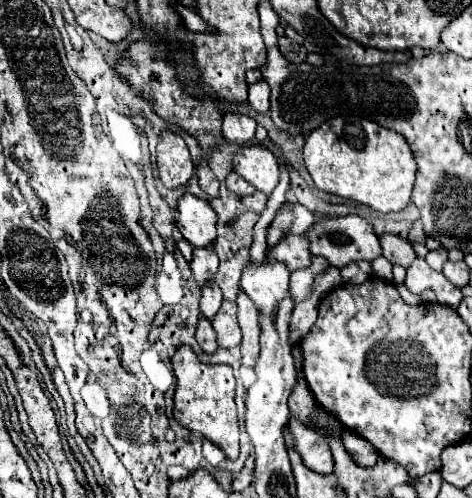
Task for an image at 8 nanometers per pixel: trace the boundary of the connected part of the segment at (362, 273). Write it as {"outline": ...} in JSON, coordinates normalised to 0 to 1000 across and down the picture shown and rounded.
{"outline":[[[758,524],[758,528],[737,528],[733,536],[720,540],[725,544],[725,560],[729,564],[746,564],[746,568],[763,568],[771,560],[784,556],[788,536],[780,524]]]}

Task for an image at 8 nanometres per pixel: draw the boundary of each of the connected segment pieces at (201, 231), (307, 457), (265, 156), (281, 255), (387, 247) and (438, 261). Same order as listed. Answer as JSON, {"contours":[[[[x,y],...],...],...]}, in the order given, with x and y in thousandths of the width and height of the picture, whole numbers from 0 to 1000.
{"contours":[[[[407,388],[377,400],[373,456],[407,496],[441,496],[458,480],[458,428],[441,404]]],[[[631,837],[610,841],[610,865],[623,882],[623,902],[636,910],[644,934],[678,954],[703,950],[703,910],[695,910],[695,894],[678,886],[678,873],[648,857]]],[[[525,291],[504,299],[496,307],[496,343],[564,392],[572,392],[593,363],[589,319],[555,291]]],[[[606,472],[593,488],[564,500],[564,516],[572,524],[602,528],[614,544],[644,540],[657,532],[661,512],[653,508],[653,484],[640,472]]],[[[814,472],[805,476],[805,488],[809,488],[809,512],[826,524],[826,528],[843,528],[852,536],[869,536],[873,524],[881,520],[881,508],[877,508],[877,496],[869,484],[852,480],[852,476],[839,476],[839,472]]],[[[932,496],[932,500],[911,504],[911,508],[903,512],[903,528],[907,528],[919,544],[932,544],[945,520],[949,520],[949,500],[945,500],[945,496]]]]}

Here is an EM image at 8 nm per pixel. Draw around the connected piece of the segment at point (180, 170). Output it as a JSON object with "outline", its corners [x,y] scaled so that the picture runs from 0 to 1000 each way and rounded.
{"outline":[[[343,263],[339,287],[331,295],[331,339],[347,376],[373,380],[398,367],[398,351],[407,351],[407,315],[390,287],[390,279],[373,267]]]}

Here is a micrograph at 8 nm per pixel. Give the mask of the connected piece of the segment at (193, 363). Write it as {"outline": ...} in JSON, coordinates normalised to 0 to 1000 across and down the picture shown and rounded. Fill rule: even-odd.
{"outline":[[[386,693],[364,717],[364,741],[373,753],[373,789],[369,789],[369,837],[381,853],[403,865],[432,873],[441,886],[462,894],[483,922],[504,918],[504,837],[496,809],[496,753],[483,733],[436,733],[415,709]]]}

